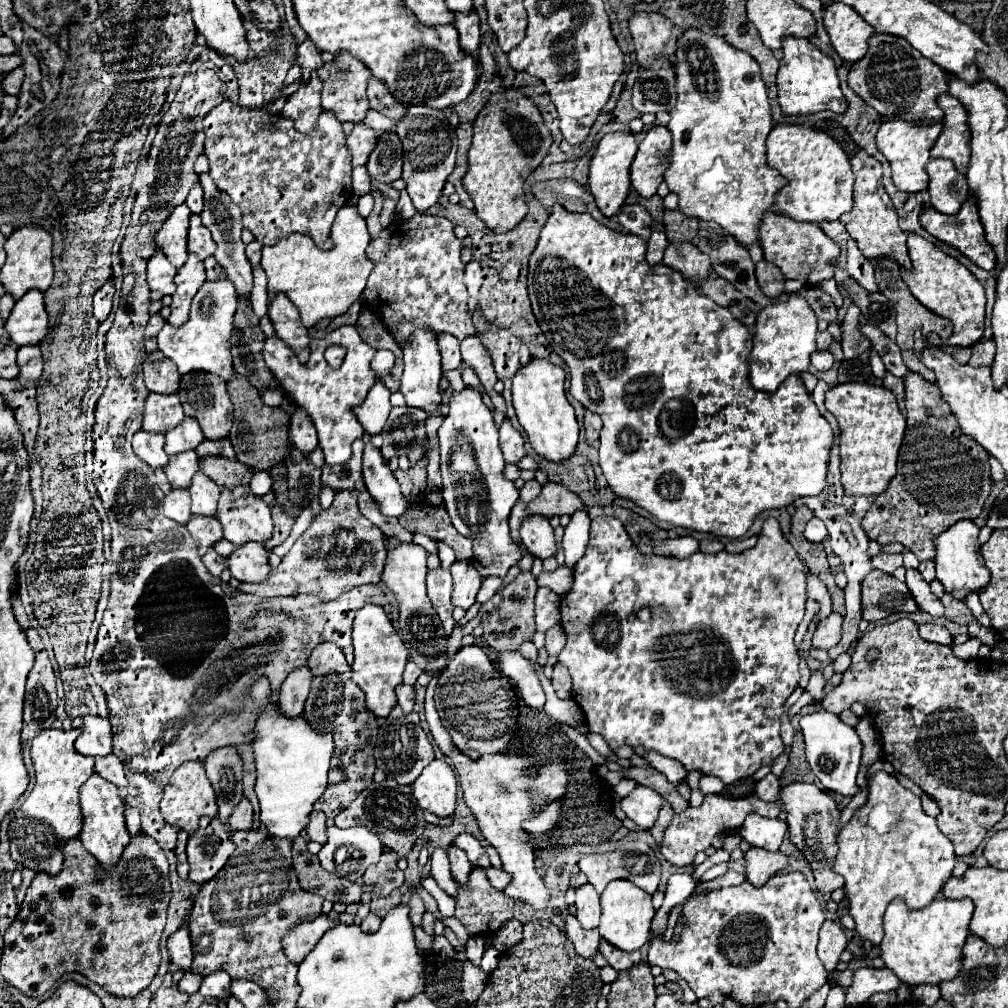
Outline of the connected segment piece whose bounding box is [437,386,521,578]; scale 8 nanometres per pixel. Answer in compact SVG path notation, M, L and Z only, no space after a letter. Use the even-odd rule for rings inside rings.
M465 386L459 392L451 392L449 414L443 418L439 428L441 444L441 478L443 478L443 500L445 508L453 520L453 526L461 536L475 538L475 560L473 566L481 576L501 576L505 578L507 570L515 566L521 558L521 550L511 542L509 536L509 512L519 498L519 490L513 482L503 478L505 460L499 448L497 426L493 422L493 412L483 404L481 392L473 386ZM463 444L473 446L477 472L453 472L449 468L451 454L457 452Z

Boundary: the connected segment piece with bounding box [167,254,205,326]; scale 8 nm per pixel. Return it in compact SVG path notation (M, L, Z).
M189 254L185 266L181 266L175 276L177 290L171 302L171 316L167 318L169 324L181 326L189 318L189 304L197 294L197 290L203 286L203 282L205 282L205 266L197 256Z

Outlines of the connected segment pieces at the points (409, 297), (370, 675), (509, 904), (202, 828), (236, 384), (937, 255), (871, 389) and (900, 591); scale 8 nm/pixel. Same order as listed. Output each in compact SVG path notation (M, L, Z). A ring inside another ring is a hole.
M415 214L409 220L401 220L395 218L389 228L385 228L379 238L371 240L369 248L367 248L369 258L373 258L375 266L371 270L367 288L365 288L365 304L371 306L381 320L385 322L385 326L391 330L395 342L399 346L403 346L407 342L407 338L411 336L411 332L415 328L431 328L437 334L439 332L449 332L455 338L463 340L469 334L475 334L473 322L471 322L471 314L467 312L467 288L463 284L463 268L465 264L461 262L459 254L461 254L461 240L453 234L453 224L447 218L441 216L431 216L431 214Z
M365 604L353 622L353 646L355 646L355 662L353 662L353 680L365 692L367 708L375 716L387 716L391 708L397 704L395 700L395 686L401 684L401 674L409 660L409 652L393 628L383 606Z
M473 868L469 874L469 880L465 884L459 884L459 892L455 896L457 908L455 908L455 918L467 928L471 936L475 934L493 934L495 930L501 928L503 922L513 918L513 904L515 900L505 898L503 890L497 890L491 886L487 880L487 874L483 868Z
M201 818L199 822L199 830L189 836L189 842L187 842L187 858L189 858L189 880L191 882L197 882L197 884L205 884L207 880L211 880L227 862L227 858L233 854L235 846L231 842L231 836L227 832L227 828L215 820L215 818Z
M233 372L233 378L227 382L227 392L235 406L229 440L237 452L237 460L241 460L245 466L255 470L269 470L273 464L279 464L289 450L289 440L287 440L289 414L279 406L267 408L261 402L259 392L249 384L247 378L239 376L237 372Z
M907 232L907 248L911 256L911 270L901 268L901 278L909 286L911 294L931 312L945 316L953 322L951 346L971 346L983 338L985 328L985 292L979 280L953 256L947 256L937 244Z
M837 384L827 392L825 406L837 418L841 430L841 484L845 494L881 494L897 472L897 454L905 434L905 418L897 408L893 392L877 384Z
M873 570L865 576L861 610L869 622L883 620L893 612L919 612L907 584L881 570Z

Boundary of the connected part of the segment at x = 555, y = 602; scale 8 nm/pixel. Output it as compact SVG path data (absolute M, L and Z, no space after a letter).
M539 588L535 596L535 630L545 632L551 626L559 624L561 614L559 614L559 602L561 596L555 594L549 588Z

